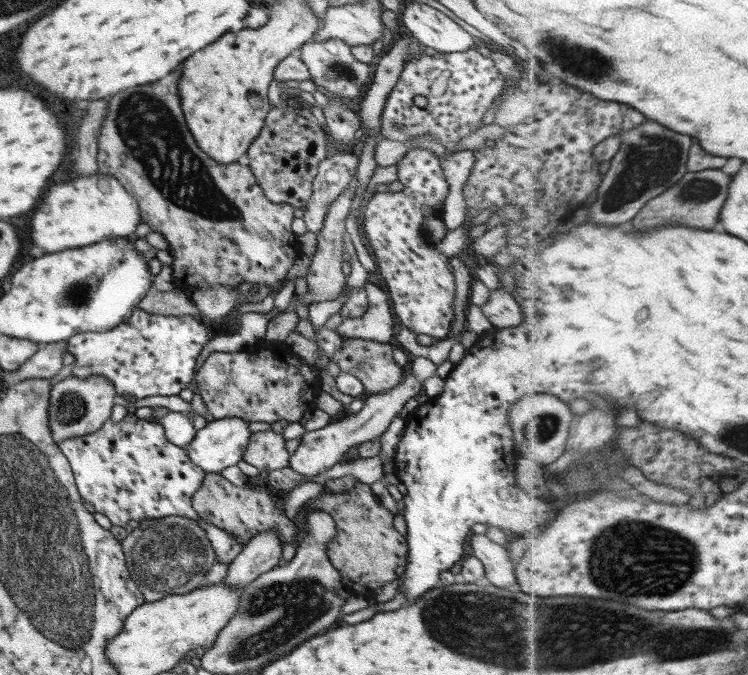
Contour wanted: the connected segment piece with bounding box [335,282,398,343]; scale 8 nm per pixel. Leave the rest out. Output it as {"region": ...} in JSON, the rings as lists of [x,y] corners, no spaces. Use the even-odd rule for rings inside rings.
{"region":[[[367,283],[368,307],[360,317],[346,317],[335,332],[345,338],[362,338],[380,343],[393,343],[398,331],[398,319],[388,302],[389,295],[378,286]]]}

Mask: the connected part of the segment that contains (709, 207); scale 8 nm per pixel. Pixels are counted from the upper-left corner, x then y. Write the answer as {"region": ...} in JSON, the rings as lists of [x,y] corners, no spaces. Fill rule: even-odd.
{"region":[[[703,170],[702,172],[689,172],[686,178],[680,182],[680,186],[673,186],[652,200],[644,209],[640,210],[638,218],[634,220],[636,226],[646,226],[654,228],[660,224],[680,224],[686,226],[700,226],[704,230],[712,230],[718,220],[722,218],[722,210],[726,200],[730,198],[730,186],[732,186],[732,176],[722,172],[722,170]],[[656,222],[656,224],[650,224]]]}

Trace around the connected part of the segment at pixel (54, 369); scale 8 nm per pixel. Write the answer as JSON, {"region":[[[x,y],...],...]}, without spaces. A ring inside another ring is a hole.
{"region":[[[68,342],[43,344],[24,364],[16,369],[18,380],[26,378],[44,378],[55,376],[64,365],[64,352],[68,352]]]}

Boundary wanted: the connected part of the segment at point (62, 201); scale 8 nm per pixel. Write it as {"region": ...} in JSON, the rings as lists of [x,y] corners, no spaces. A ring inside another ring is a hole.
{"region":[[[97,172],[86,177],[80,176],[72,184],[52,186],[46,192],[46,196],[40,200],[34,212],[28,232],[28,242],[32,246],[44,248],[46,254],[52,254],[66,248],[88,246],[103,241],[104,238],[132,238],[140,222],[142,218],[136,198],[128,194],[114,176]]]}

